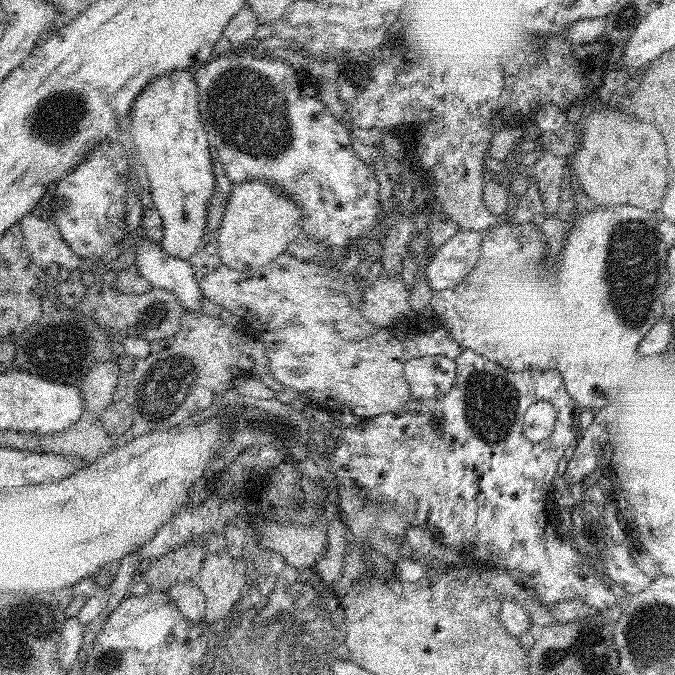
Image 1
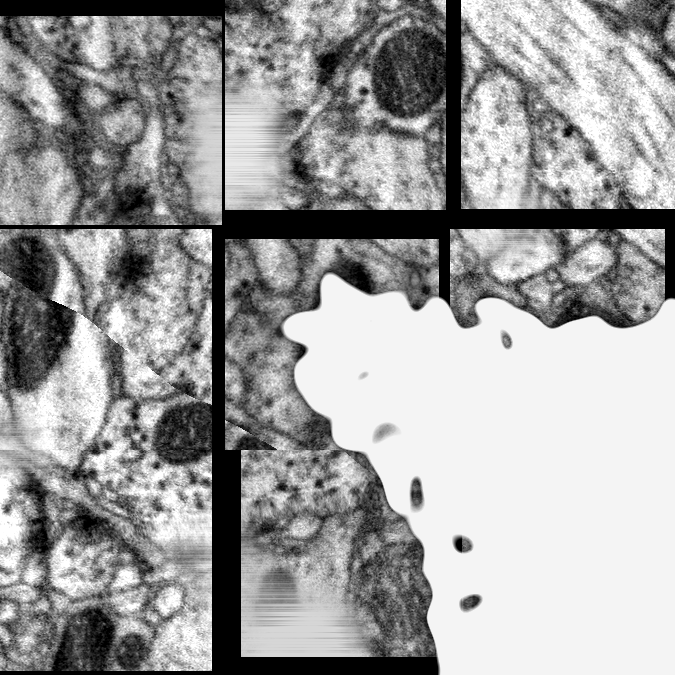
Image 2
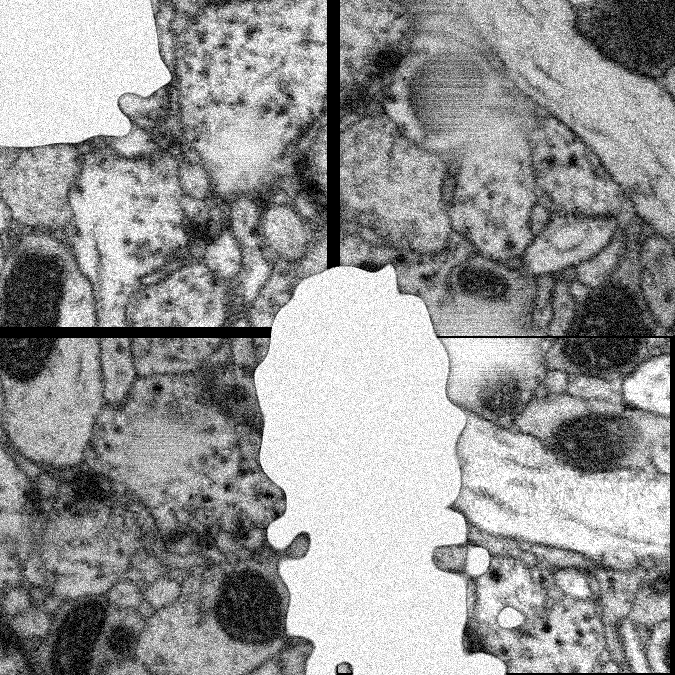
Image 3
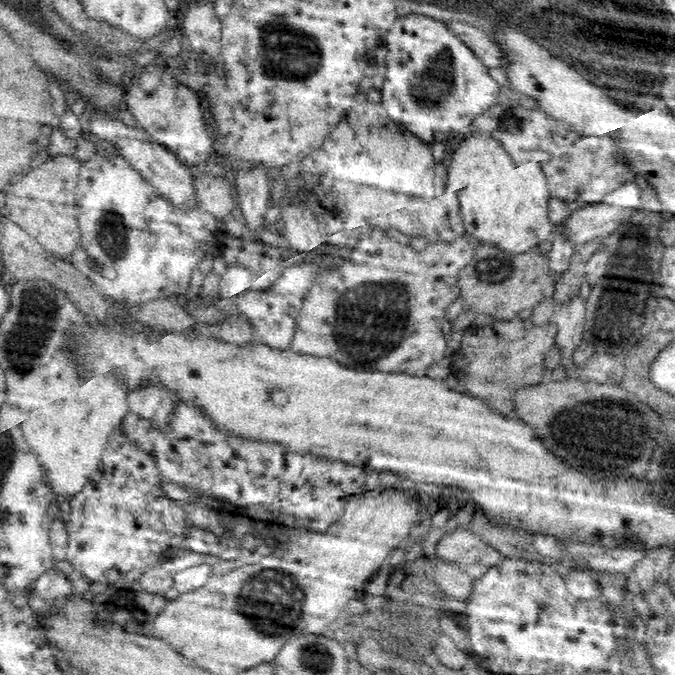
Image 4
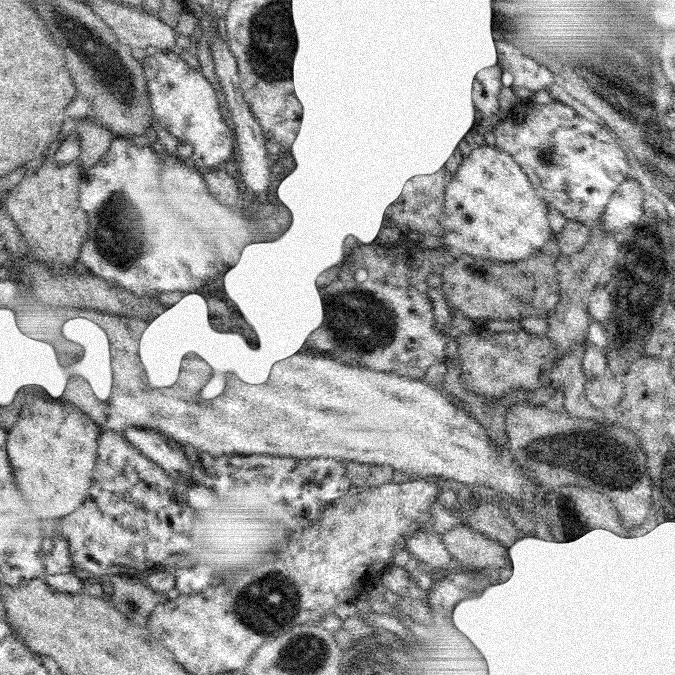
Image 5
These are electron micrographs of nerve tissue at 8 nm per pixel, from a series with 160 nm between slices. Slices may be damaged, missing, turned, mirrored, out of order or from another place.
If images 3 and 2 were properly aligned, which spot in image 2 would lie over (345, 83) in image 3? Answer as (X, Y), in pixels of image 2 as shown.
(322, 68)

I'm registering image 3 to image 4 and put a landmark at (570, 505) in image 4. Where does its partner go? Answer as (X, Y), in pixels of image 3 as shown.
(558, 505)

